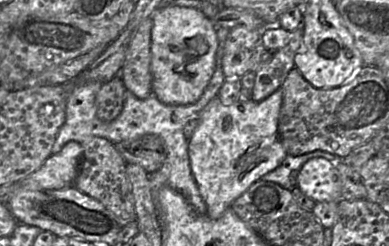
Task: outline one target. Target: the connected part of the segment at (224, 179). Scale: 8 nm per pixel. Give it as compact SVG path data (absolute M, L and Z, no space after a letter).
M280 88L261 102L236 102L225 106L218 97L215 97L200 112L198 127L188 141L188 154L191 172L206 204L206 215L209 218L219 219L253 183L280 166L286 158L287 153L278 133L282 102L283 92Z

